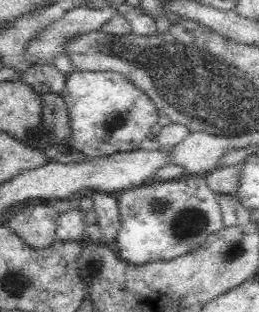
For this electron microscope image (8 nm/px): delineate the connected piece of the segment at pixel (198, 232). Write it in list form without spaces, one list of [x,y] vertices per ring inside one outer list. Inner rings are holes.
[[[184,171],[178,179],[167,181],[155,179],[134,188],[125,188],[116,193],[116,198],[120,226],[114,237],[116,239],[115,250],[119,257],[128,264],[173,259],[185,255],[187,252],[198,250],[201,244],[207,242],[206,239],[209,235],[224,226],[218,194],[208,186],[203,175],[189,174]]]

